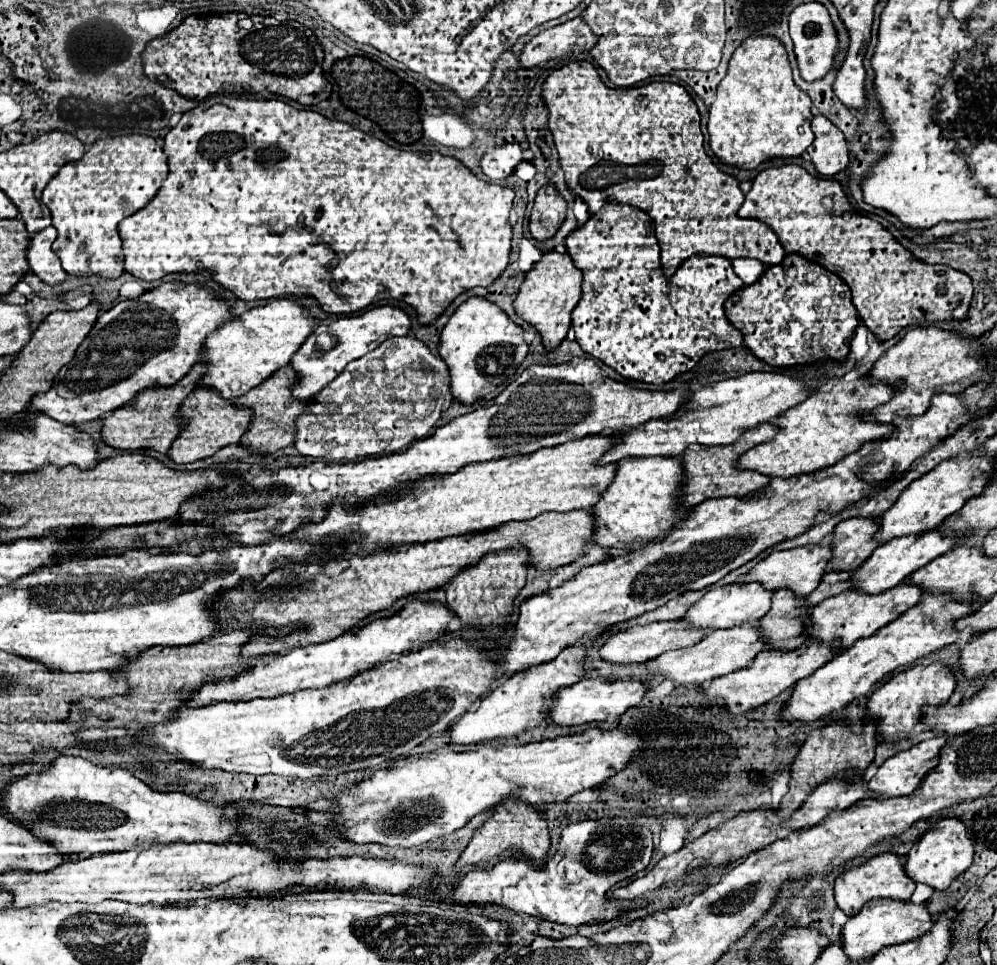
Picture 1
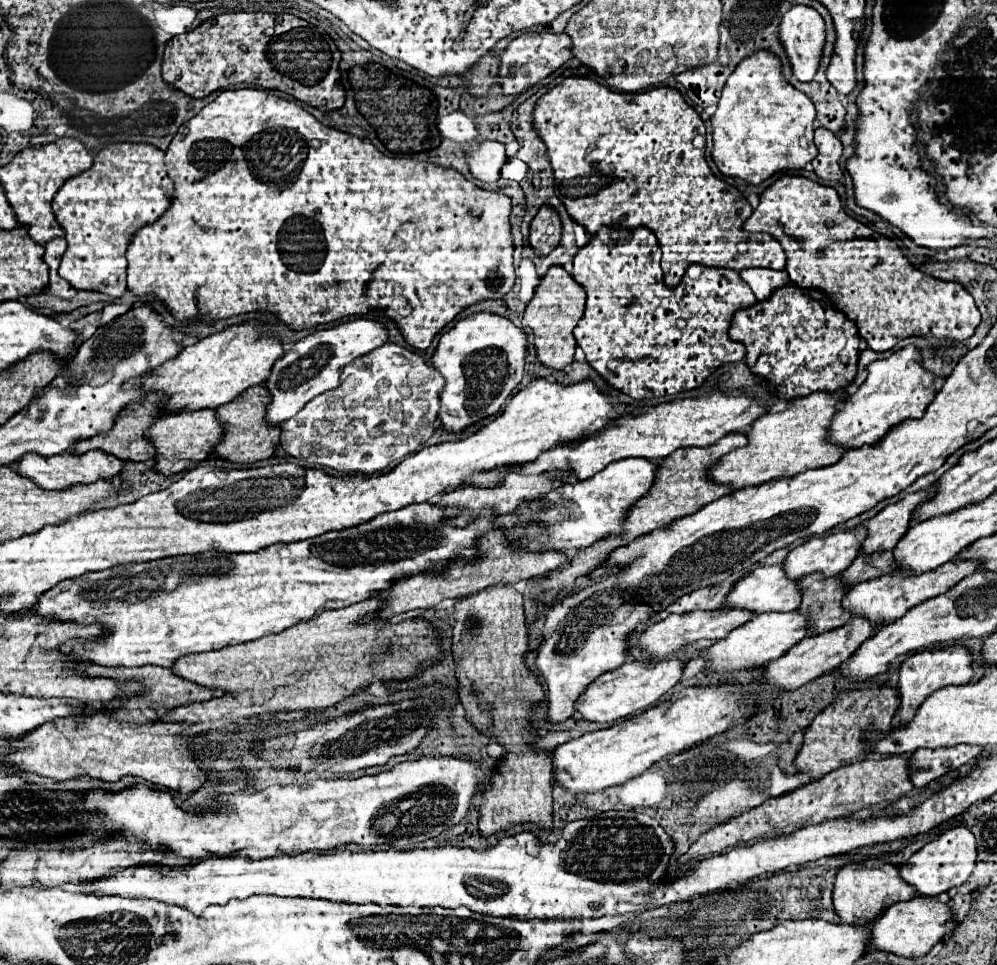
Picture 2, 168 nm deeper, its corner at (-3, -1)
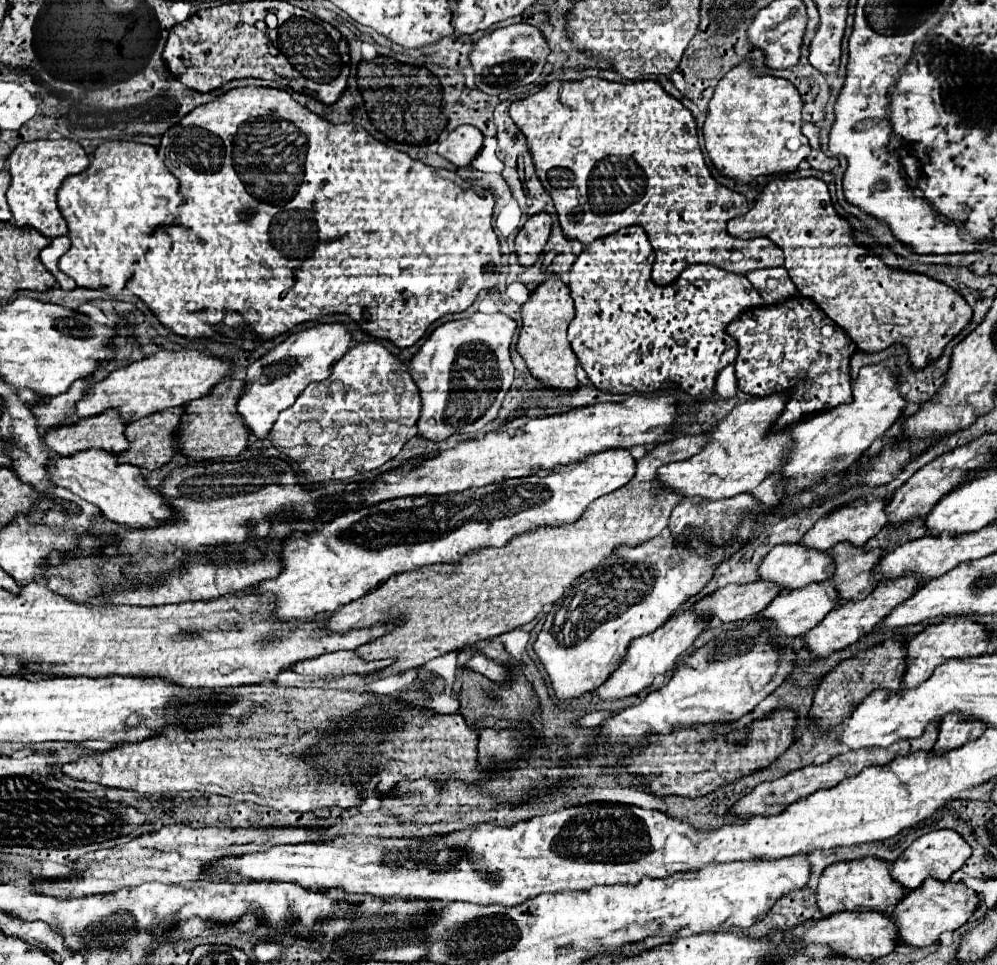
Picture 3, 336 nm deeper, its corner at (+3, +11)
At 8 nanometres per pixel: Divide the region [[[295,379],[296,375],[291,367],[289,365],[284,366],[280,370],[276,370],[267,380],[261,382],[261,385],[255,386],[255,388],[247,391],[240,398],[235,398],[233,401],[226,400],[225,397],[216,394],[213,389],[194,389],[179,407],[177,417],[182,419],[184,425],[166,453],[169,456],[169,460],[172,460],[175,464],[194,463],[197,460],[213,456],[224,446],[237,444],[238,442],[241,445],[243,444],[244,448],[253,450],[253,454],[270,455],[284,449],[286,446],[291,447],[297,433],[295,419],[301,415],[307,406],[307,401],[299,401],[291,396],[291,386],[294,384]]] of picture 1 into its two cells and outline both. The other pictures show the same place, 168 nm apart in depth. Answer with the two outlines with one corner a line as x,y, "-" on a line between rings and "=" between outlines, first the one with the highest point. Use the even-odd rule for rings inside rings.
289,365
284,366
280,370
276,370
267,380
261,382
261,385
255,386
240,398
235,398
232,401
237,408
248,408
252,411
249,429
243,434
240,444
243,444
244,448
253,450
253,454
270,455
286,446
291,447
293,445
297,433
295,419
301,415
307,406
307,401
299,401
291,396
291,386
295,379
296,375
291,367
=
196,388
183,400
177,417
184,425
166,453
175,464
197,462
213,456
220,448
240,442
245,431
249,429
251,413
248,408
237,408
232,401
216,394
213,389

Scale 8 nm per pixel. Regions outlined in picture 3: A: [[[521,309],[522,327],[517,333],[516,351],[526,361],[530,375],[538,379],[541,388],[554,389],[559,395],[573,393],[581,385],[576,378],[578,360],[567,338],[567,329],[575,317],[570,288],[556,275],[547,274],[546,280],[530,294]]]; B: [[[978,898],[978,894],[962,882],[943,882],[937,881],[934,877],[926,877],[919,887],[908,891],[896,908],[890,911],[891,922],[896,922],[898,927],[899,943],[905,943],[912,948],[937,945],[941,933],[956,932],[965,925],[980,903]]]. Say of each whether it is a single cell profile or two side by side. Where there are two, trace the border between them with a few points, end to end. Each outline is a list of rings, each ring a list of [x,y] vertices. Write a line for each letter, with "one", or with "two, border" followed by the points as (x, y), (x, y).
A: one
B: one

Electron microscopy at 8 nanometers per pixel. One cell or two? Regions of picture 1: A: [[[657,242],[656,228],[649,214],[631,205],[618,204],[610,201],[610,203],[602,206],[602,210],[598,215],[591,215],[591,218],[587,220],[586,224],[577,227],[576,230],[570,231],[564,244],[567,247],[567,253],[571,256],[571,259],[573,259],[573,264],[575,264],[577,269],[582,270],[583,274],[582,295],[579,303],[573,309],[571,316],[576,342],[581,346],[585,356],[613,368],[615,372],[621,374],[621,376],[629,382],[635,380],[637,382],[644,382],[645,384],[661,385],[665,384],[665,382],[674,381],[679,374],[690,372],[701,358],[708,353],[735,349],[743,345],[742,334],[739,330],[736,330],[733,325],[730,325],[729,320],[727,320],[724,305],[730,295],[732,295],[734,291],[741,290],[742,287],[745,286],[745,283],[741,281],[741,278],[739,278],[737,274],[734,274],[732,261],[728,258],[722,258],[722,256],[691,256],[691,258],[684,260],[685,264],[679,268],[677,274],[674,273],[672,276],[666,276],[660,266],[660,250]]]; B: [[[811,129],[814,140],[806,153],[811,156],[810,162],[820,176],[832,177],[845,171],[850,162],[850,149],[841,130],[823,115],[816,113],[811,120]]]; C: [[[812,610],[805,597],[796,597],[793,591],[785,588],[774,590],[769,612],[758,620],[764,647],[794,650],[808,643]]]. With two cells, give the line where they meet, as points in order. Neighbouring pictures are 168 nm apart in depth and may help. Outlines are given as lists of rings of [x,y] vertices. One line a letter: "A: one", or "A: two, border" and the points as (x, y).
A: one
B: one
C: one

